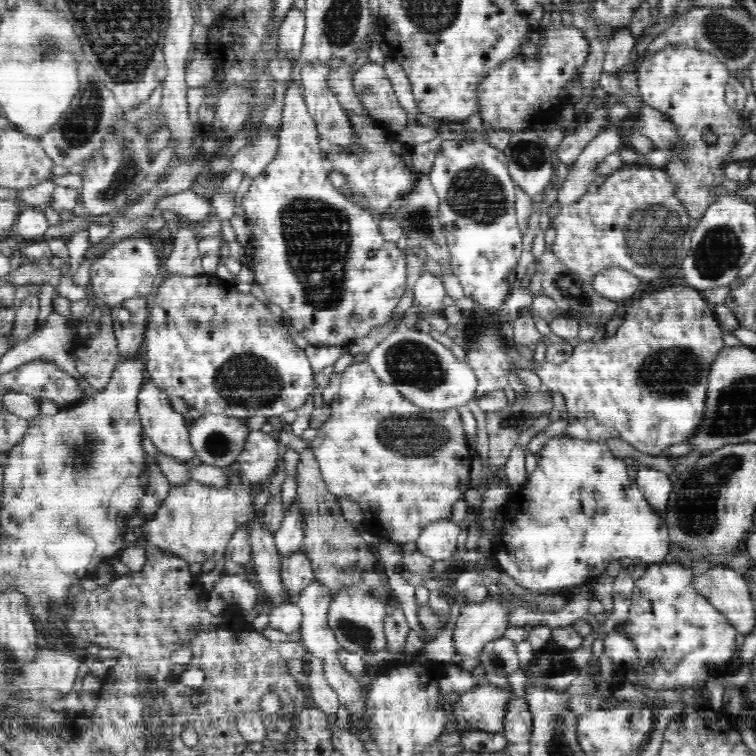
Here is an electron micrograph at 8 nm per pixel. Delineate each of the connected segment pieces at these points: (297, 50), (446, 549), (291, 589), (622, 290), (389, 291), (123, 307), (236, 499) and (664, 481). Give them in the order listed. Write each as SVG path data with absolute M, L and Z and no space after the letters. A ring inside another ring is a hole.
M292 5L279 26L276 54L289 54L296 66L302 53L304 33L305 12Z
M450 519L440 520L425 526L415 540L417 550L436 560L446 560L455 556L456 540L460 526Z
M302 550L290 556L281 556L280 570L281 581L290 596L298 596L315 581L312 565Z
M610 267L590 280L593 287L606 298L613 301L626 301L638 296L640 279L624 268Z
M290 84L282 92L284 106L282 110L282 127L279 131L279 146L276 158L266 166L262 174L258 175L252 182L250 189L242 198L242 206L245 209L245 217L252 223L252 236L246 244L247 258L246 263L254 271L255 280L260 284L266 298L272 304L278 304L283 312L289 316L292 325L298 331L298 336L305 338L306 344L310 346L341 346L346 348L356 340L368 336L377 326L386 324L392 318L394 308L398 306L400 298L404 296L405 286L408 286L408 254L406 249L400 250L395 242L386 241L380 233L380 218L371 216L368 211L358 207L356 202L341 194L329 180L329 168L321 157L321 151L325 147L323 140L319 136L314 119L308 113L306 103L303 99L303 85Z
M139 296L130 300L124 300L122 304L111 308L113 329L118 341L118 350L122 357L135 359L136 355L142 355L142 346L147 331L150 298Z
M232 466L224 468L230 484L222 488L202 485L195 480L171 487L158 510L140 527L148 545L172 553L187 563L224 561L232 535L255 517L250 485Z
M639 465L635 478L636 484L654 513L665 516L668 499L673 483L663 471Z

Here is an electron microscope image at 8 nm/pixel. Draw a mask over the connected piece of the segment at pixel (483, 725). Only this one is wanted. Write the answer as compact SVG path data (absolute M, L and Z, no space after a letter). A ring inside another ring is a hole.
M485 681L476 685L474 688L460 695L458 704L454 704L454 714L456 714L456 726L460 732L464 728L481 730L486 733L503 733L504 716L506 716L506 706L512 700L513 692L497 688Z

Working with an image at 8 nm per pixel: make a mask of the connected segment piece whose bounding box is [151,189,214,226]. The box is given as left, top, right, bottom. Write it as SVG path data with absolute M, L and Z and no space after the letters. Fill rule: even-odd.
M189 189L172 196L164 196L156 202L151 214L156 212L171 211L186 219L195 226L204 225L214 213L209 196L198 189Z

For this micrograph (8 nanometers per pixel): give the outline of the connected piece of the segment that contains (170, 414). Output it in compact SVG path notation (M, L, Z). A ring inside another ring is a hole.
M146 379L140 387L138 411L144 434L152 440L158 451L174 457L178 461L188 460L195 456L195 451L189 442L189 419L187 415L178 414L169 402L168 395L154 381Z

